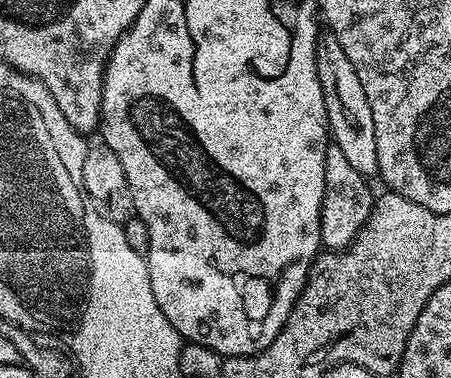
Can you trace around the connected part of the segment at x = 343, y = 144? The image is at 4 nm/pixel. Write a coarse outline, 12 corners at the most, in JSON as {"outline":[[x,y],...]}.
{"outline":[[329,30],[315,47],[327,130],[349,165],[379,173],[373,109]]}

